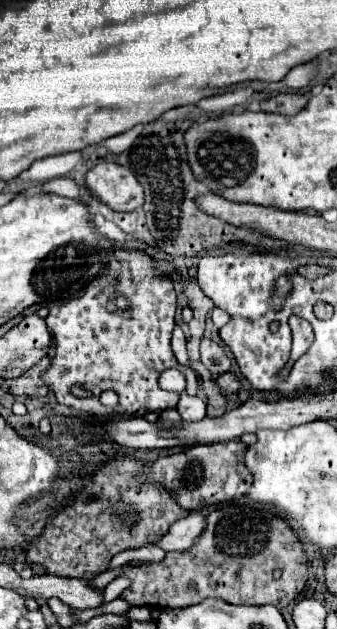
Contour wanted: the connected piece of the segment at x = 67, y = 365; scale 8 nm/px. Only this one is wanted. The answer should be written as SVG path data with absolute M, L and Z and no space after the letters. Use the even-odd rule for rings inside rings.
M116 250L110 268L94 284L88 284L84 296L50 308L46 324L56 338L56 358L42 380L60 404L94 416L132 416L142 408L150 412L176 408L180 394L160 390L160 372L168 368L180 370L186 378L186 394L190 396L198 390L198 376L192 368L178 364L172 352L174 312L176 292L172 280L156 268L148 254ZM120 296L128 300L126 310L120 310ZM74 384L86 384L92 398L74 398L70 394ZM106 390L118 394L114 408L104 406L98 398Z

